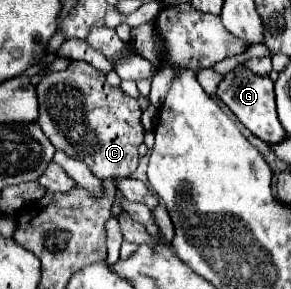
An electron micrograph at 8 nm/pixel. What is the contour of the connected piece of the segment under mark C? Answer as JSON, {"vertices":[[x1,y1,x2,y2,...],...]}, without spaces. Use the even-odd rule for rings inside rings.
{"vertices":[[71,62,67,70,45,74,37,86,39,126,57,150,85,162,91,172,105,178,127,178,137,168,137,148,143,144,139,102,109,86,105,76,87,62]]}

